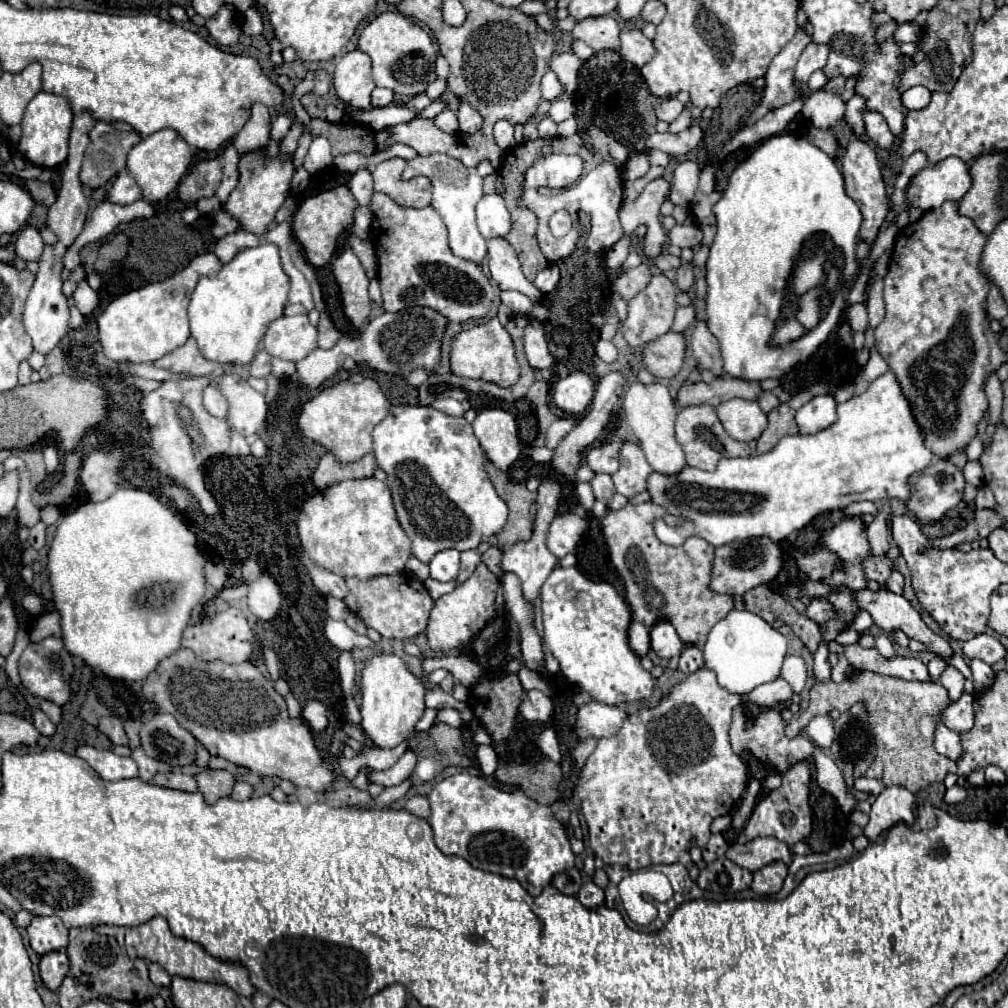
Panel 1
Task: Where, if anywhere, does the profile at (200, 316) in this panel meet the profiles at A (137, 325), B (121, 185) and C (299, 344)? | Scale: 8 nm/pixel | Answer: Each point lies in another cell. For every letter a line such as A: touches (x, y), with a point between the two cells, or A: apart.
A: touches (192, 294)
B: apart
C: touches (268, 323)

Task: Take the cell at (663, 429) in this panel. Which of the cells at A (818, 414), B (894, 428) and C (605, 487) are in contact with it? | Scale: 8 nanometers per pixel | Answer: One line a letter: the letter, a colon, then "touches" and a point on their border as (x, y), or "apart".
A: apart
B: touches (670, 474)
C: apart

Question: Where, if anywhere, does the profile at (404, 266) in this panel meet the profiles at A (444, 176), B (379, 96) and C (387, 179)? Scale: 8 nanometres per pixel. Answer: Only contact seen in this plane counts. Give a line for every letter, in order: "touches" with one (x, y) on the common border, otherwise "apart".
A: touches (447, 238)
B: apart
C: touches (398, 203)

